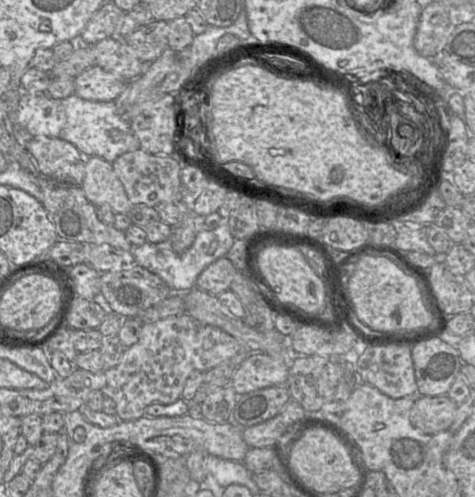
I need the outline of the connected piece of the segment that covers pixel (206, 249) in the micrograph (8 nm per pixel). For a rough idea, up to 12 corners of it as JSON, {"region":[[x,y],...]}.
{"region":[[227,224],[200,232],[177,254],[170,238],[132,247],[135,264],[173,293],[196,287],[201,272],[235,243]]}

